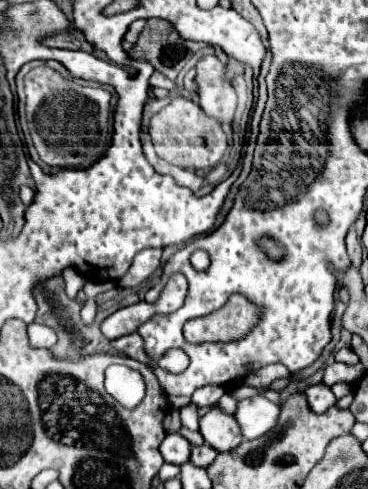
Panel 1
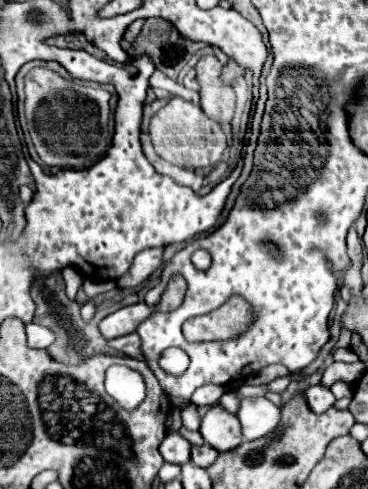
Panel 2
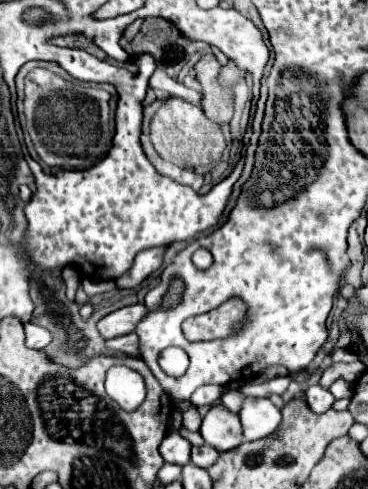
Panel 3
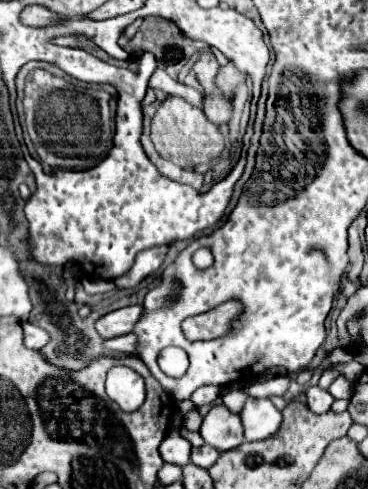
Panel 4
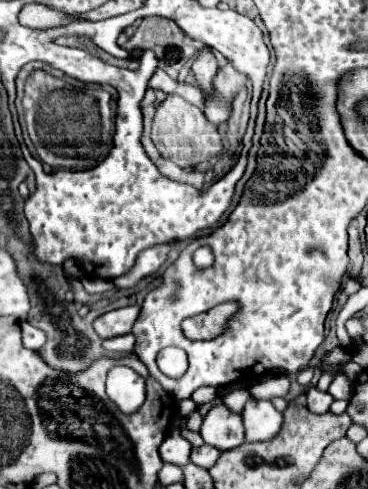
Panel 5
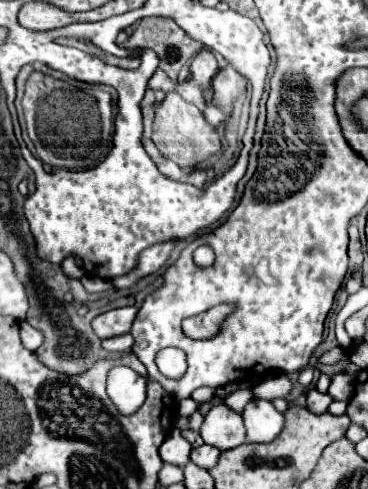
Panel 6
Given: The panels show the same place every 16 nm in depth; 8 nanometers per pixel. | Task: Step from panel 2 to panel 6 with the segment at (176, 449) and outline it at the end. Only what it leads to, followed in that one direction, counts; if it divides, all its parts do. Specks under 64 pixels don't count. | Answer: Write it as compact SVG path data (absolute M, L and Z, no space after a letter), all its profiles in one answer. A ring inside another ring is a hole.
M174 428L168 436L168 440L164 440L164 444L160 446L160 456L166 464L174 464L174 466L184 466L190 460L190 452L192 452L192 444L180 434L178 428Z

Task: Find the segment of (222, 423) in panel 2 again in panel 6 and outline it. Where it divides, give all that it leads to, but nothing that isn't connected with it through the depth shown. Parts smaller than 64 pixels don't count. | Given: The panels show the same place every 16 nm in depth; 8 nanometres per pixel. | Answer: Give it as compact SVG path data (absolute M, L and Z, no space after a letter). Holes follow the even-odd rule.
M214 404L206 414L206 420L200 428L200 434L206 444L220 450L230 450L246 442L246 428L242 414L232 412L226 404Z

